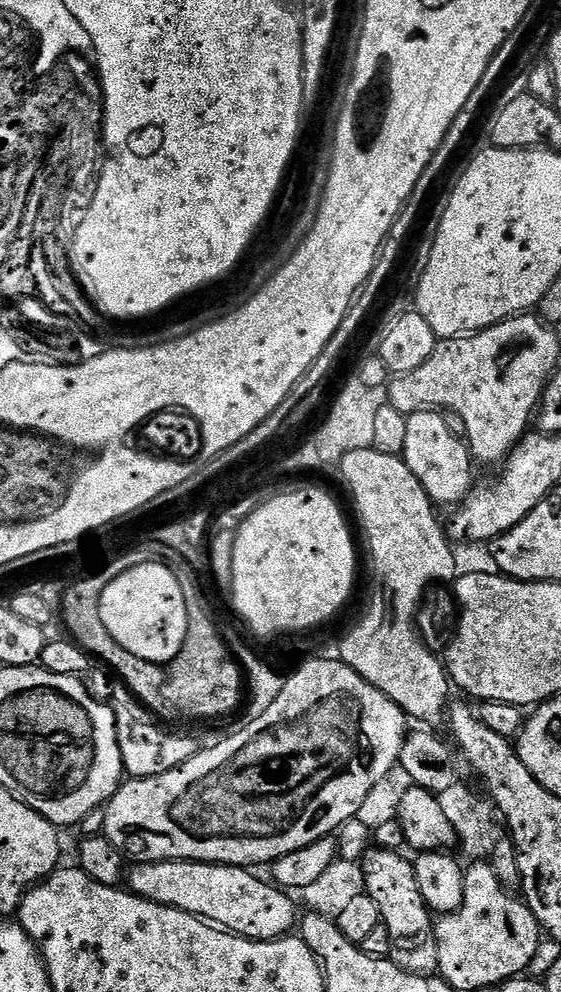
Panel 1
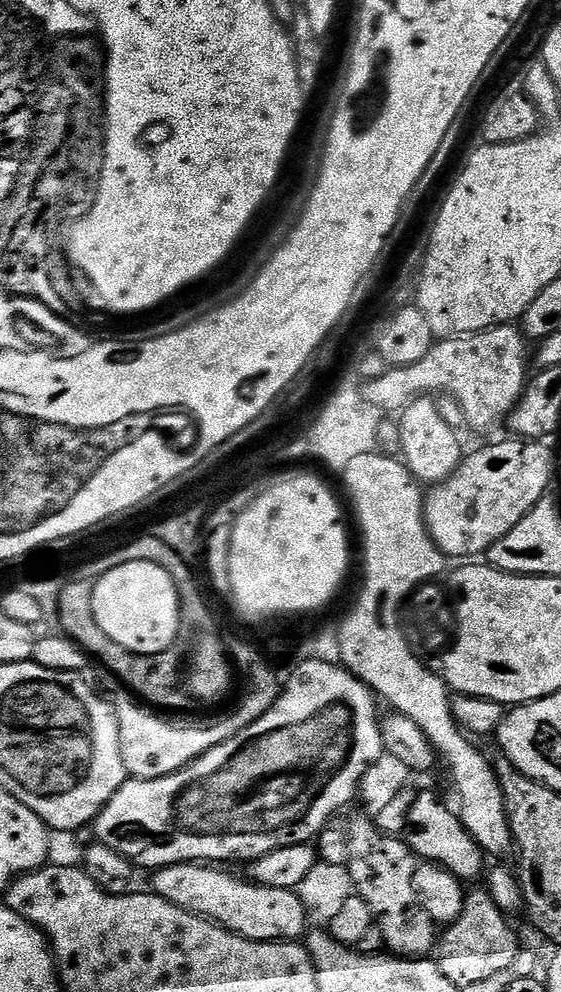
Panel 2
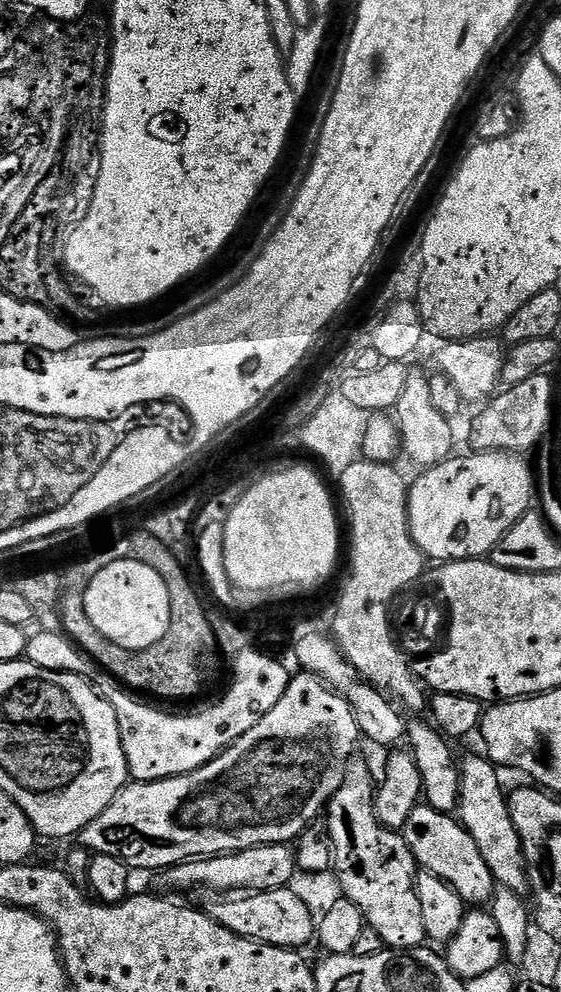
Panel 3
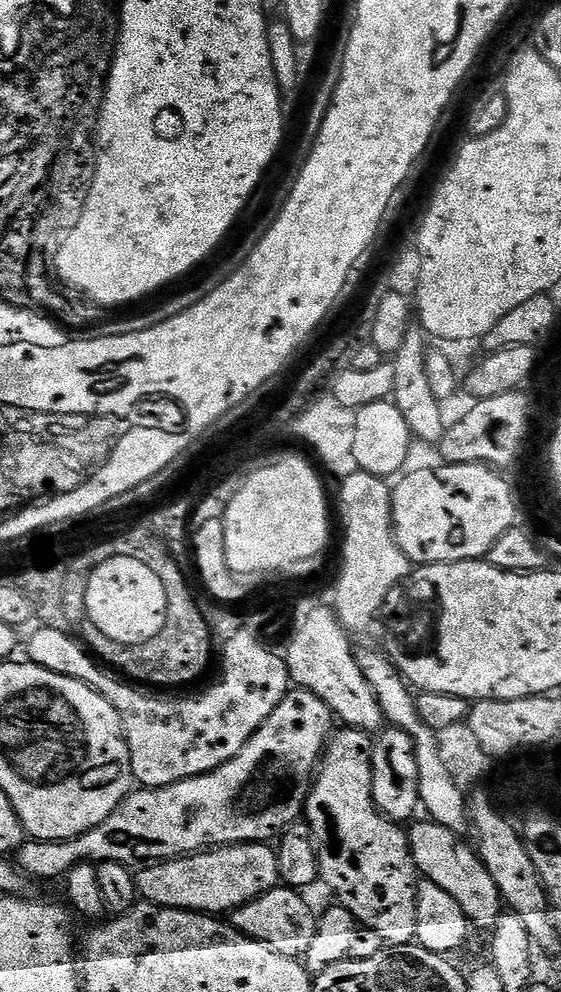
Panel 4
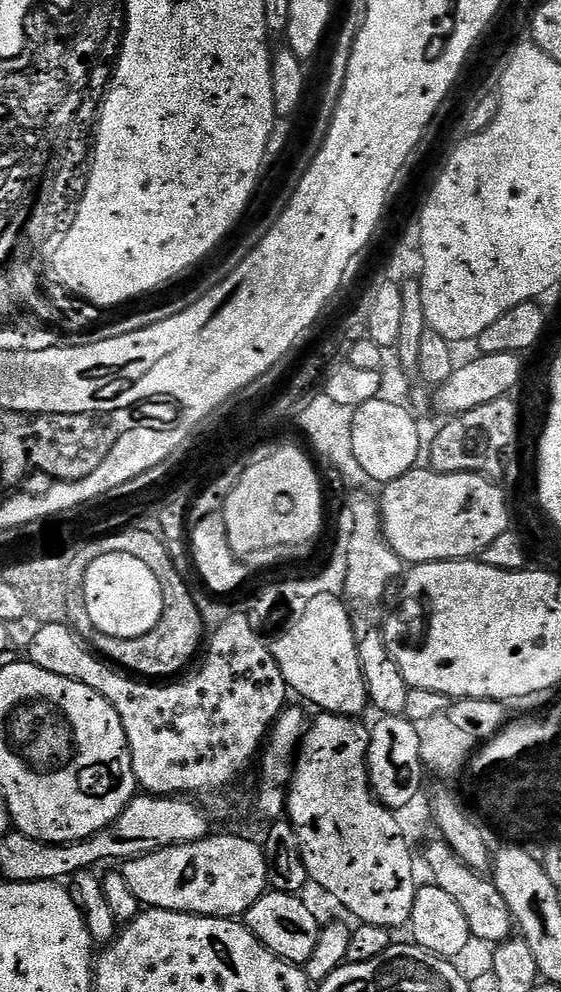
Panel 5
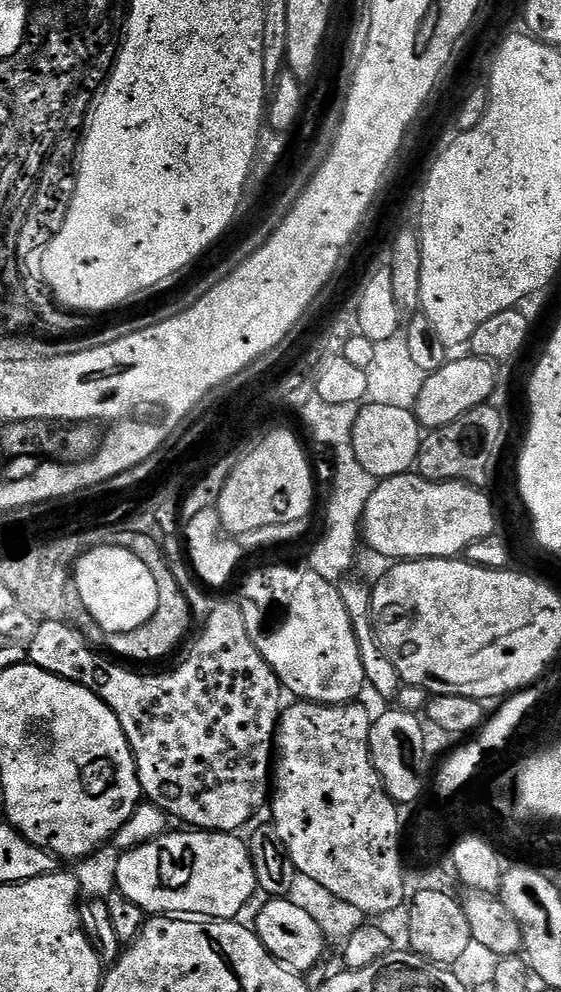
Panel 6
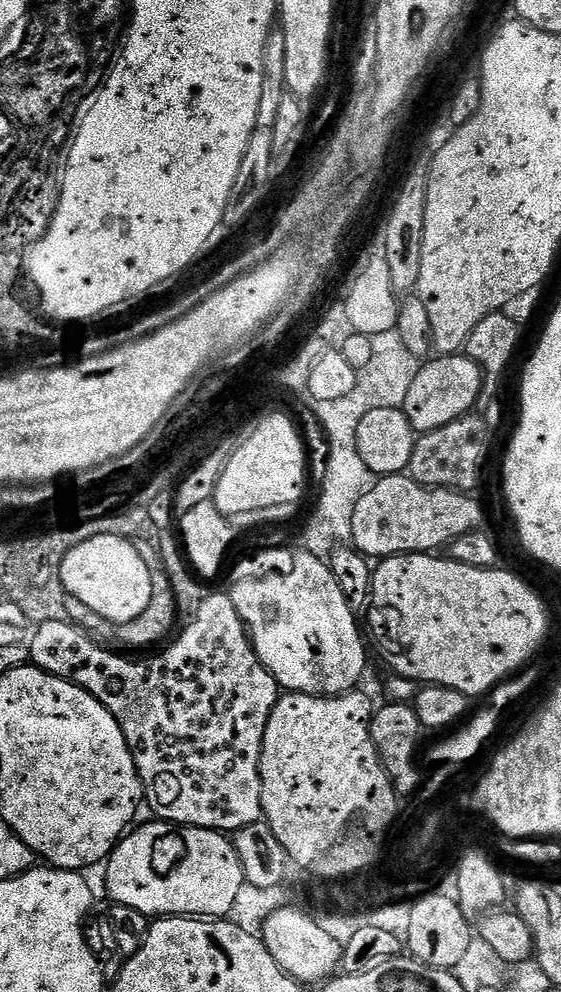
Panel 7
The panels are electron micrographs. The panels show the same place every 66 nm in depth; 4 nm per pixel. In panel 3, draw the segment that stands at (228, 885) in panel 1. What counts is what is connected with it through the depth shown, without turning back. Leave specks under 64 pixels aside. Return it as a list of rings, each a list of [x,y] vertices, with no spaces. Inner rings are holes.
[[[291,887],[275,888],[269,892],[244,894],[239,898],[224,898],[221,904],[210,908],[210,915],[213,920],[226,926],[226,930],[243,940],[256,940],[259,944],[269,944],[275,948],[300,950],[303,944],[313,943],[314,912],[301,893],[299,896],[292,891]]]

